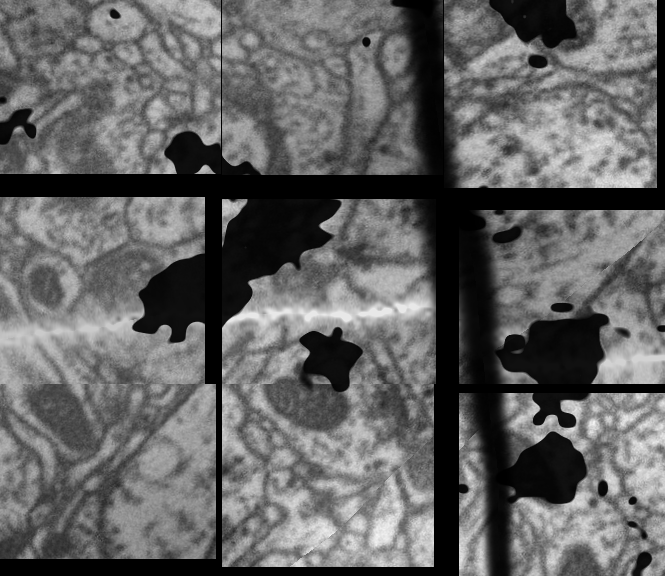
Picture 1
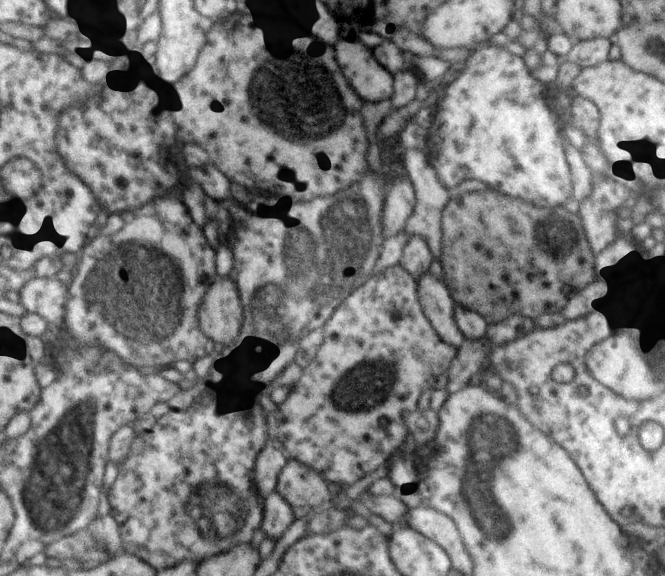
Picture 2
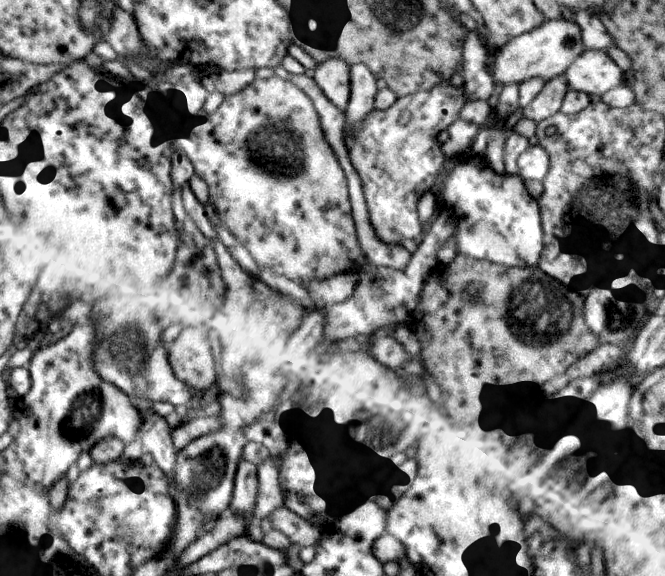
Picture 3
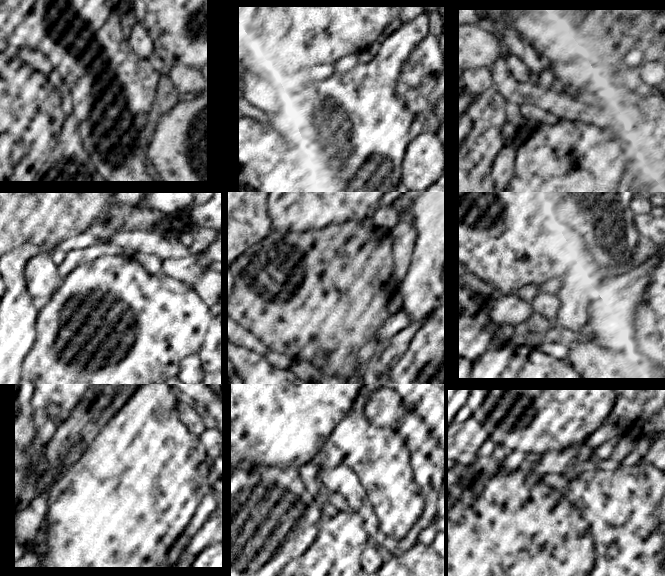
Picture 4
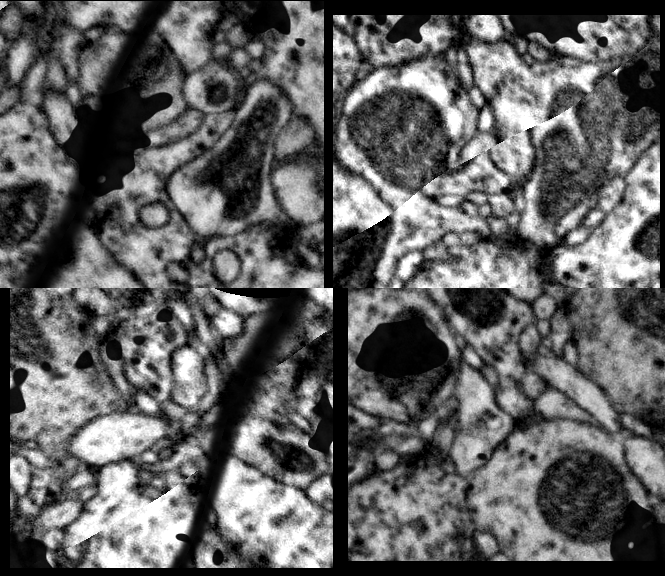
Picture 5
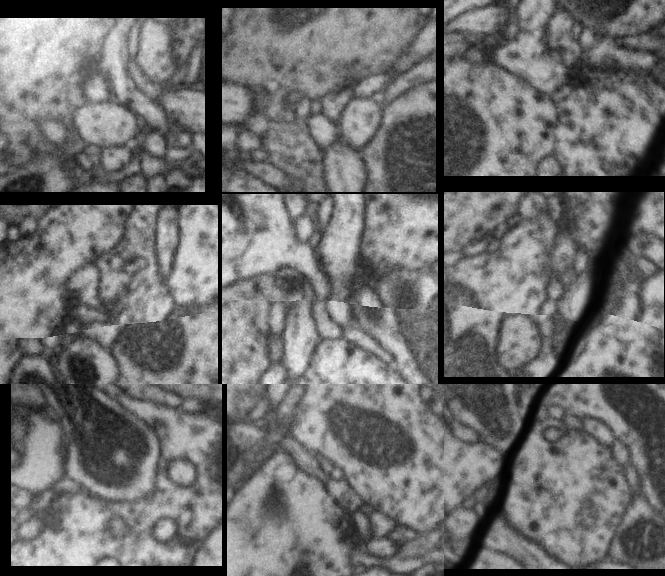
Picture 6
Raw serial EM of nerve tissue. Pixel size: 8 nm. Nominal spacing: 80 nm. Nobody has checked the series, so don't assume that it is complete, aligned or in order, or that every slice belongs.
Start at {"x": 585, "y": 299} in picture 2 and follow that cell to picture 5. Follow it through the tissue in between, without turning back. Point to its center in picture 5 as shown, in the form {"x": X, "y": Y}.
{"x": 190, "y": 120}

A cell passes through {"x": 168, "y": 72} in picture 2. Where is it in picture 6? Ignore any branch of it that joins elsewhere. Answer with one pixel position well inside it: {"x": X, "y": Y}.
{"x": 525, "y": 56}

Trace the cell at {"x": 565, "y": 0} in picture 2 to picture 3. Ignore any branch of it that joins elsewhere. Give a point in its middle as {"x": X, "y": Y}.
{"x": 594, "y": 72}

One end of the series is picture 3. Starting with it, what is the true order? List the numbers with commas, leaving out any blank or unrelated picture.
3, 1, 4, 6, 5, 2

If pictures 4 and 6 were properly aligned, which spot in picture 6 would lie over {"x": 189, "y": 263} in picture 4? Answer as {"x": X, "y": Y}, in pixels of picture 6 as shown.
{"x": 514, "y": 56}

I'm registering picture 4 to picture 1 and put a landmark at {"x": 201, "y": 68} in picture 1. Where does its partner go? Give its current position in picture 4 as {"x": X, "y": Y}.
{"x": 542, "y": 88}

